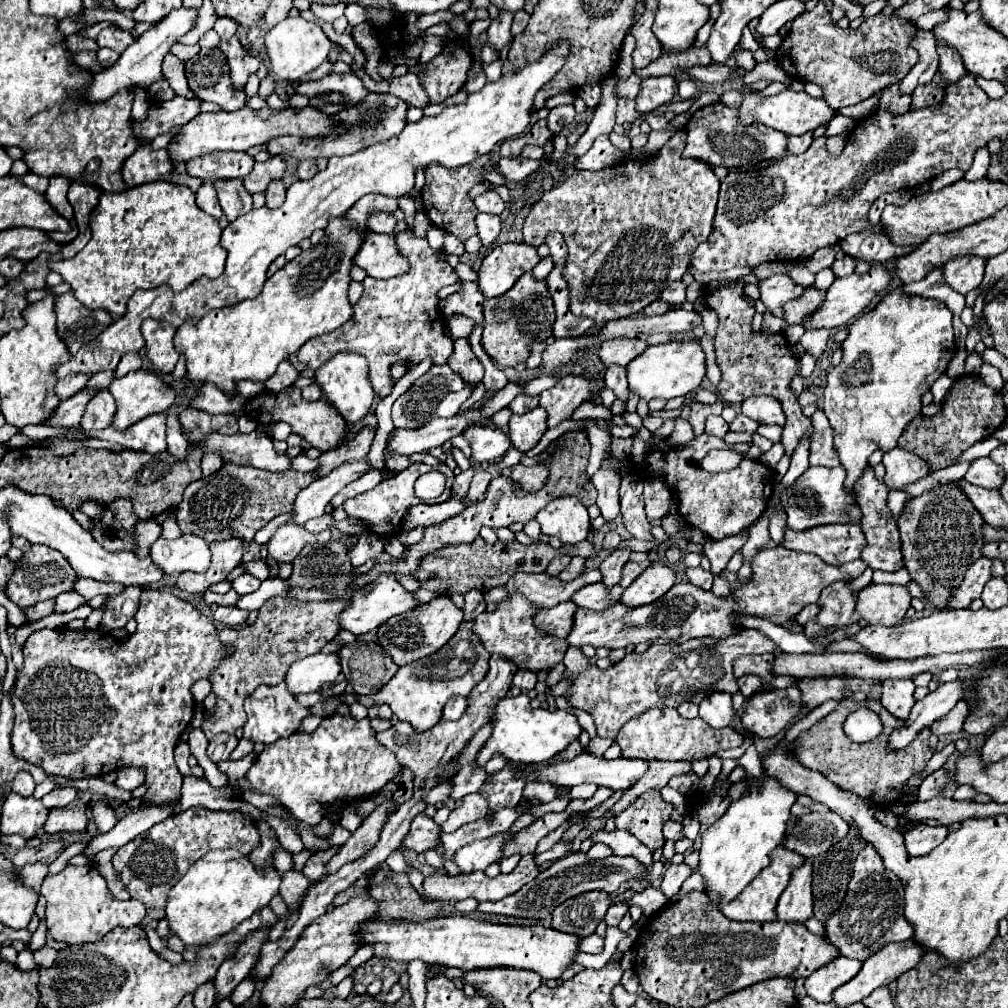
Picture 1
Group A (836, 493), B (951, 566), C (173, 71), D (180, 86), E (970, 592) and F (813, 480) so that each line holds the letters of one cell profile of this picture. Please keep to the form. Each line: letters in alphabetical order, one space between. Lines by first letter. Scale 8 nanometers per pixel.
A F
B
C D
E

